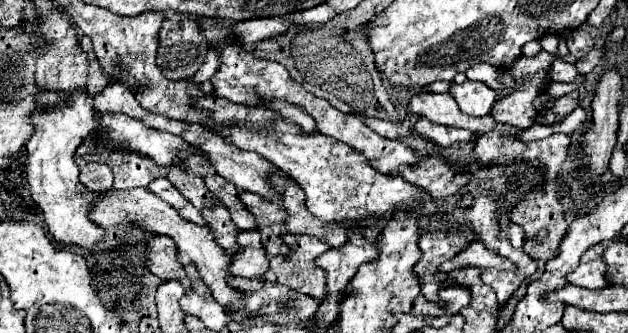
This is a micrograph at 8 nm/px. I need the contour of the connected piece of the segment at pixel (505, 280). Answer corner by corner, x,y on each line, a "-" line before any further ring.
516,265
516,270
511,270
511,272
491,268
481,274
481,280
495,290
497,300
503,306
507,302
507,298
519,288
519,284
536,272
536,270
529,271
527,268
527,265

